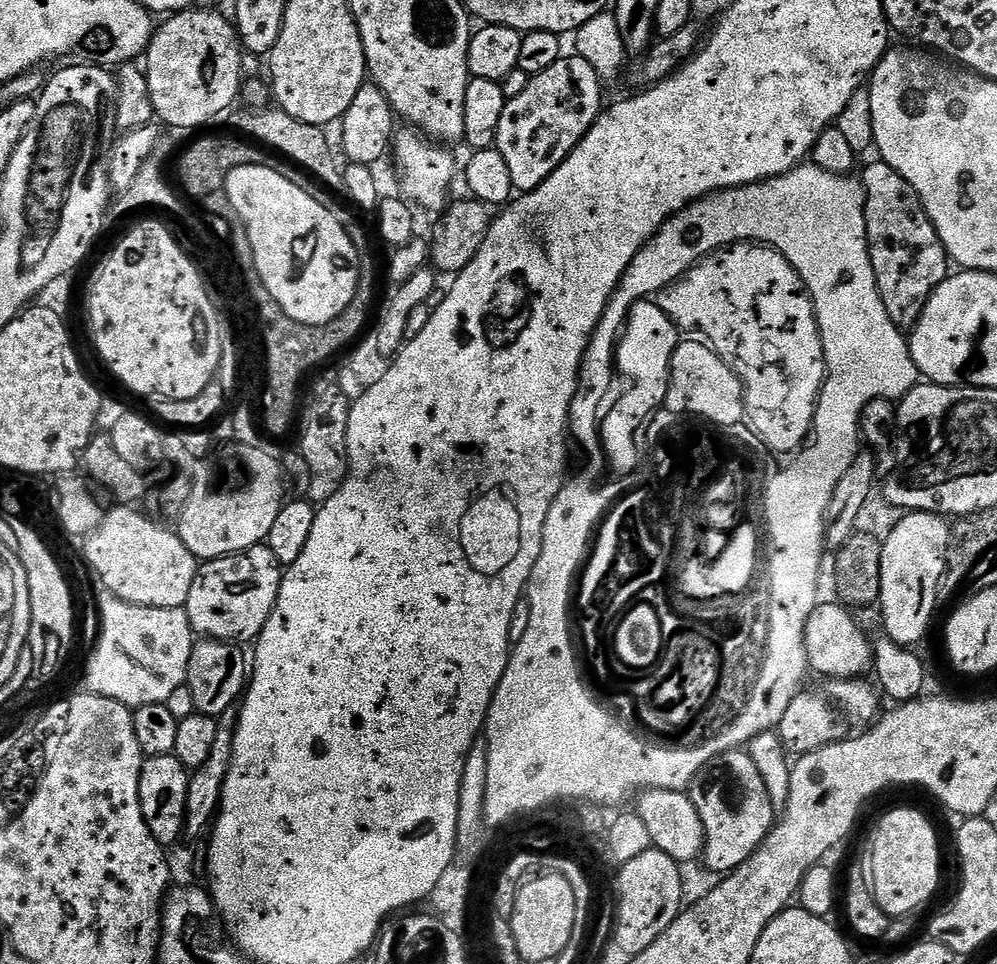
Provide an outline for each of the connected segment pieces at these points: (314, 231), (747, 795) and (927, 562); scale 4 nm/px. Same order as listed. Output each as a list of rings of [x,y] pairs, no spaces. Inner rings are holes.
[[[238,166],[238,170],[230,170],[222,192],[223,195],[228,195],[225,196],[227,203],[232,205],[236,216],[244,223],[244,228],[248,231],[248,247],[256,263],[256,275],[259,283],[266,290],[270,290],[274,302],[278,302],[278,306],[285,314],[292,320],[297,320],[310,326],[318,326],[319,324],[329,324],[334,318],[338,318],[347,310],[354,298],[354,294],[358,290],[362,275],[360,256],[356,253],[359,252],[358,245],[350,242],[350,234],[346,234],[346,230],[342,230],[342,225],[338,222],[338,218],[334,218],[334,214],[330,214],[330,210],[326,210],[323,199],[306,194],[306,190],[298,190],[298,186],[294,186],[294,182],[290,182],[290,178],[282,178],[282,174],[278,174],[272,168],[267,168],[266,166]]]
[[[733,750],[717,756],[696,777],[690,795],[704,827],[702,864],[712,872],[727,874],[741,868],[774,827],[770,796],[747,751]]]
[[[910,512],[905,514],[898,526],[883,537],[881,546],[881,592],[878,609],[884,615],[886,636],[905,646],[916,646],[928,632],[932,615],[938,611],[936,595],[940,589],[940,578],[945,575],[948,558],[948,543],[952,541],[952,529],[945,517],[935,512]]]

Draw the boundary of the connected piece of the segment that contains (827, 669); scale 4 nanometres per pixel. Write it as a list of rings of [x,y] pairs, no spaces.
[[[840,602],[817,603],[810,622],[806,622],[806,658],[813,673],[831,680],[855,680],[873,667],[873,641],[856,625],[851,611]]]

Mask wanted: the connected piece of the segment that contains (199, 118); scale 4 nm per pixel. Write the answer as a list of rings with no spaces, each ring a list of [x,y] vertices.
[[[211,8],[178,12],[153,31],[146,53],[146,71],[155,119],[161,120],[161,125],[181,130],[200,128],[219,112],[227,113],[241,95],[240,67],[245,57],[233,21],[218,12]]]

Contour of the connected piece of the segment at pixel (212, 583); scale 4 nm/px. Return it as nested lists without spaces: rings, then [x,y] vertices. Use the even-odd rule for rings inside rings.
[[[264,544],[201,563],[186,605],[193,633],[210,640],[255,641],[274,610],[281,579],[282,565]]]

